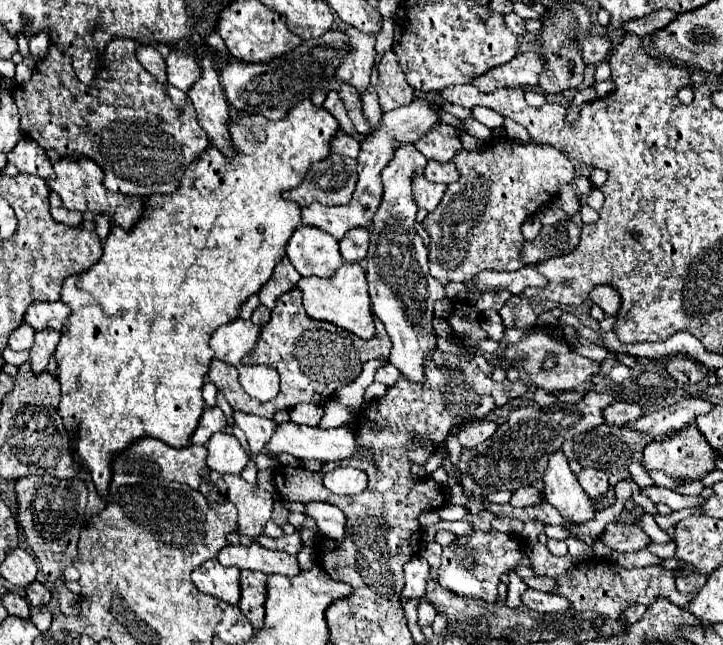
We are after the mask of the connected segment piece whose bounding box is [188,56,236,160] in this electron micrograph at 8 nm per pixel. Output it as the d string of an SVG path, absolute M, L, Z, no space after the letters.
M208 56L200 58L202 78L190 88L188 98L196 110L196 120L210 136L210 144L218 148L224 158L232 160L236 146L232 144L228 122L230 122L230 104L224 96L224 90L218 82L218 74Z

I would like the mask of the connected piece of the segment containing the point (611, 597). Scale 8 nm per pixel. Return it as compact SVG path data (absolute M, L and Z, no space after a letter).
M592 558L592 562L582 562L576 564L574 568L570 568L566 574L562 574L556 582L558 582L558 596L564 596L570 600L572 608L576 612L584 612L584 610L594 610L602 616L608 618L618 618L630 604L644 604L650 606L658 596L668 598L670 602L674 602L676 606L688 606L692 602L692 596L684 596L676 590L674 586L674 574L672 570L664 570L662 566L648 566L648 568L622 568L614 562L606 562L606 560L598 560Z

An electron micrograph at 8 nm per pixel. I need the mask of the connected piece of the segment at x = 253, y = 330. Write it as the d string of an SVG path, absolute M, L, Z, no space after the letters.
M232 320L220 326L210 340L210 348L214 350L216 358L228 364L240 364L248 352L252 352L258 344L262 328L252 320Z

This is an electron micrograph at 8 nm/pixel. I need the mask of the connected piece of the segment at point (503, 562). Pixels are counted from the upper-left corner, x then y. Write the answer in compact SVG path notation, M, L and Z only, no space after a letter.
M474 528L472 534L458 536L450 546L444 548L442 566L438 570L438 582L440 582L440 586L444 586L450 592L456 592L460 596L496 602L498 600L496 586L500 582L500 576L508 574L510 570L516 570L518 566L530 568L530 558L526 554L520 538L502 534L498 530L482 532L482 530Z

